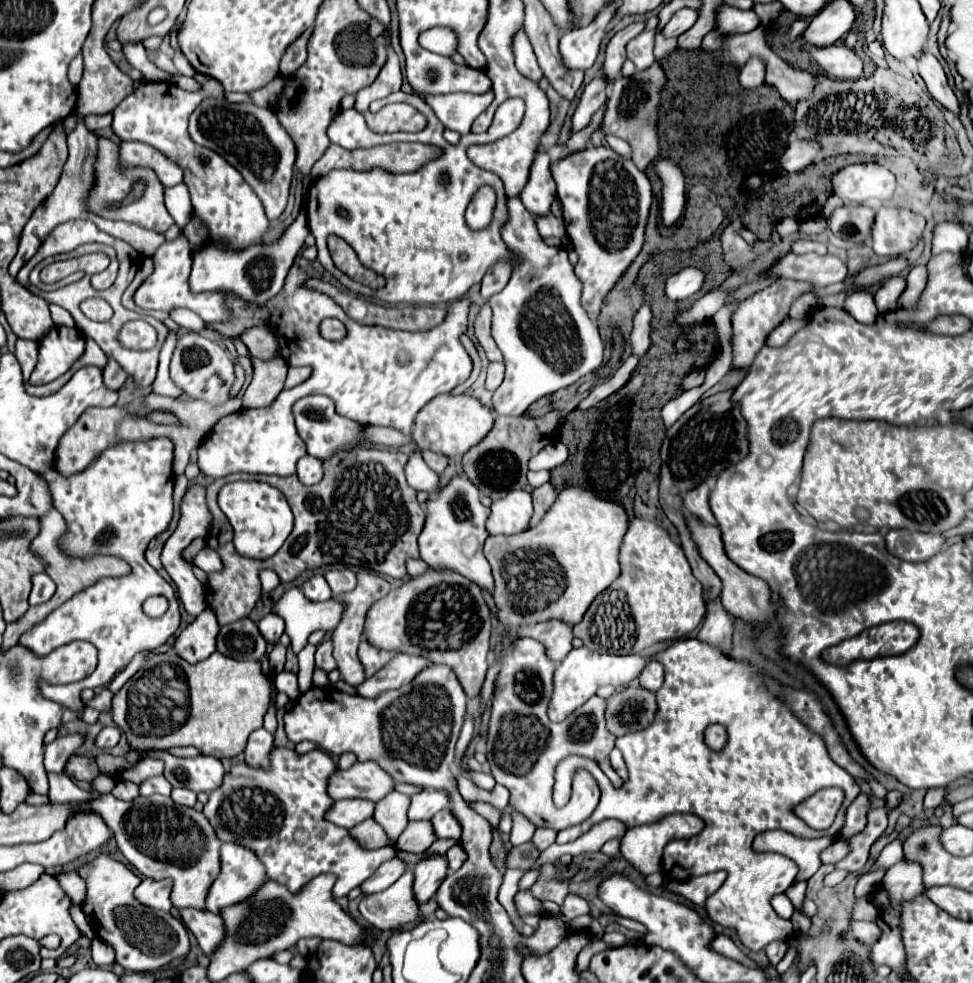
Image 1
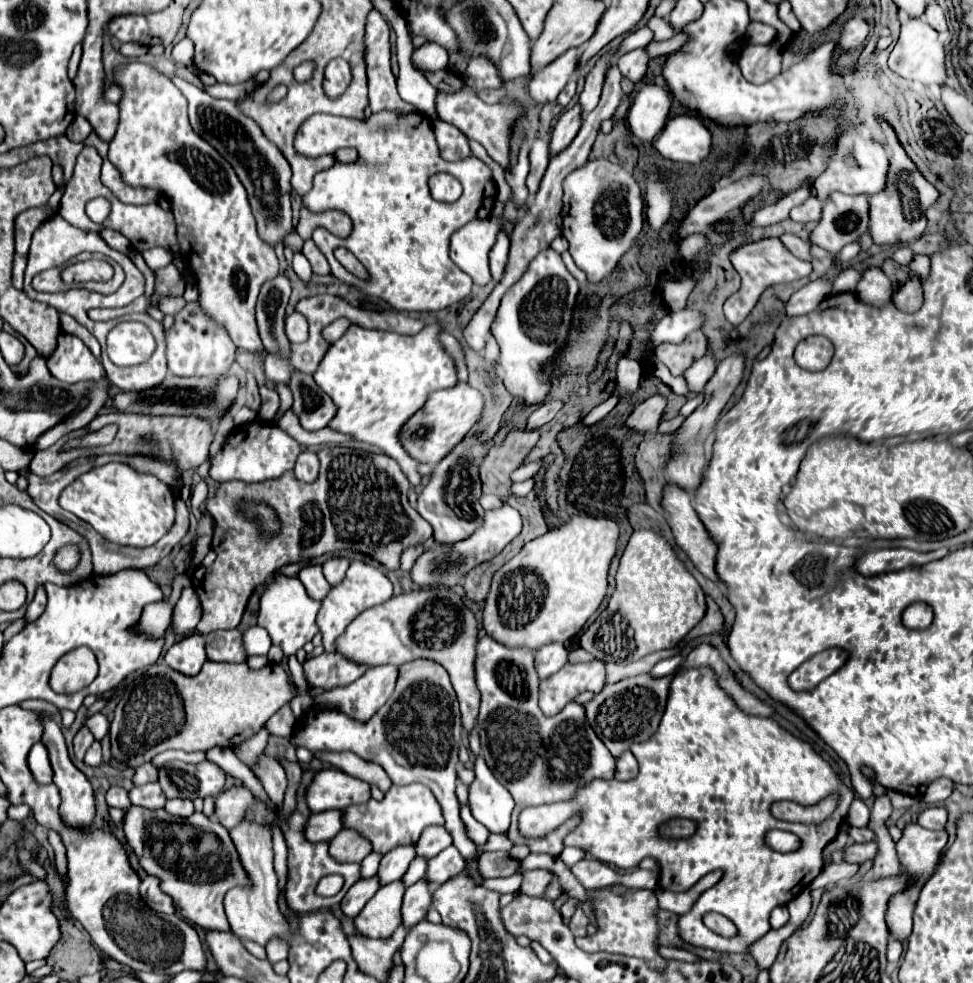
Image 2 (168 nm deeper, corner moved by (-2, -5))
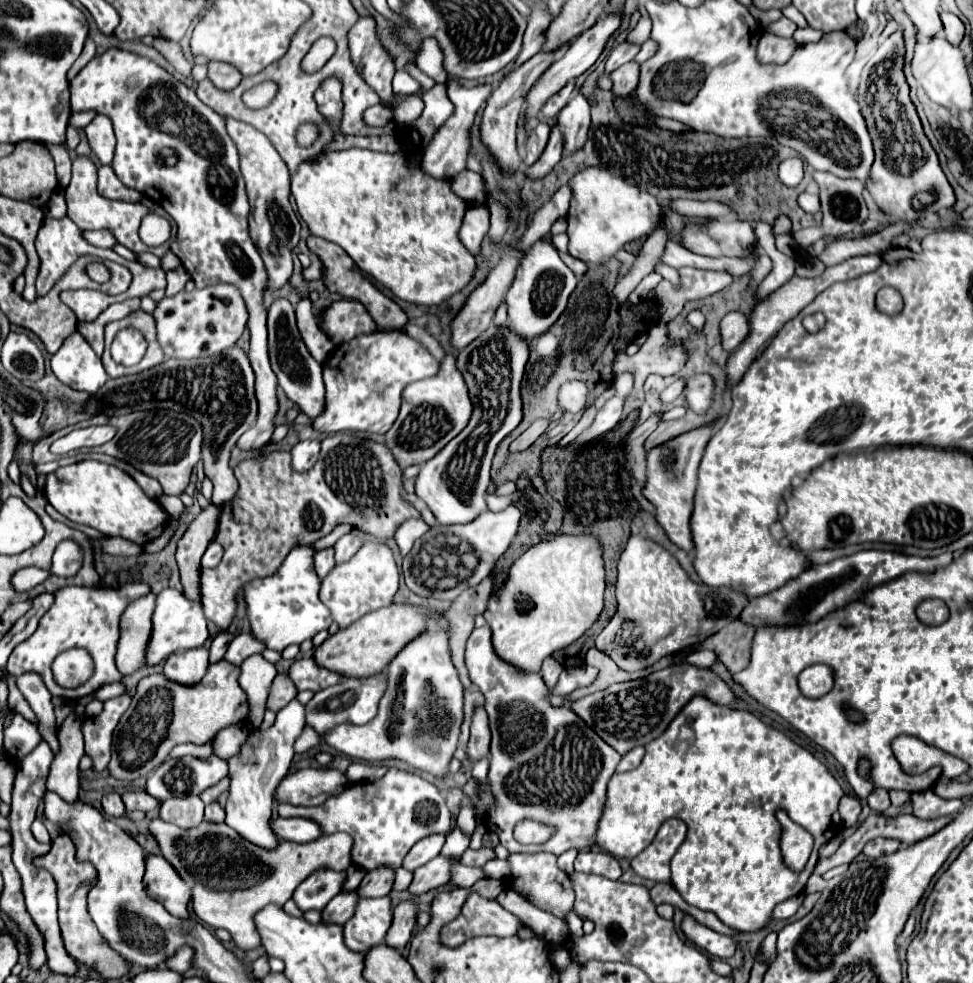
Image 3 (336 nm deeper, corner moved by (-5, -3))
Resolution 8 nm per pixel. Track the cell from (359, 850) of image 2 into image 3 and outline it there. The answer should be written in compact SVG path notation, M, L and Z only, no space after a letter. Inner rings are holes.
M155 816L149 820L149 832L157 840L163 858L167 858L177 874L185 882L193 880L191 902L199 920L213 928L225 928L233 942L243 950L251 950L261 944L261 938L253 926L255 912L271 902L283 906L299 882L319 868L341 872L353 864L353 842L349 834L329 834L307 844L281 842L277 850L269 852L247 842L245 838L239 838L239 834L225 822L217 824L203 820L199 826L179 828Z

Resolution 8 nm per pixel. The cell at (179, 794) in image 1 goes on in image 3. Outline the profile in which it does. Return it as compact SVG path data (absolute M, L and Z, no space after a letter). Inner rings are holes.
M199 796L169 798L161 804L161 818L177 826L197 826L203 820L203 802Z

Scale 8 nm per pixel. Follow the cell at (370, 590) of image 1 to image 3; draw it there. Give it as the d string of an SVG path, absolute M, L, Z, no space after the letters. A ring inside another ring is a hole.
M369 540L349 562L335 566L327 574L327 578L321 582L319 598L329 608L333 622L339 624L339 628L347 628L351 622L355 622L367 612L365 608L377 610L389 606L397 590L399 590L399 570L395 566L391 550L383 542Z

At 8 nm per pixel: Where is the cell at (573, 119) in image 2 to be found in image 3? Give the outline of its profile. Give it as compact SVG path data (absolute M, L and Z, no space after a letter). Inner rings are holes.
M555 124L551 128L551 136L549 136L549 144L543 152L543 156L539 158L539 162L535 162L531 168L527 168L527 174L531 178L543 178L545 174L549 174L553 170L553 166L561 160L563 156L563 146L565 146L565 138L563 132L559 128L559 124Z

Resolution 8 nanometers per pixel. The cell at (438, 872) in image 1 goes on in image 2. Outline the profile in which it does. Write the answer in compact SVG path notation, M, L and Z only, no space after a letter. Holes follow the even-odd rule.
M420 880L414 886L406 888L402 900L402 926L412 928L414 924L422 922L426 918L430 902L432 902L432 892L428 890L426 880Z

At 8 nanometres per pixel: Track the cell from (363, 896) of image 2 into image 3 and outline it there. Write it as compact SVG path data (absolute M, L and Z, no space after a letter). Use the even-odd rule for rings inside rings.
M357 890L337 894L337 896L325 906L325 910L323 910L323 920L325 920L325 922L333 922L333 924L345 924L345 922L355 914L357 902L359 902Z

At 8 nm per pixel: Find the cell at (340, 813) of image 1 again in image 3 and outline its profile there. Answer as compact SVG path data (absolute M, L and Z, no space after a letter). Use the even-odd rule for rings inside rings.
M277 818L271 824L271 828L277 838L297 842L297 844L313 842L323 834L321 826L309 818Z

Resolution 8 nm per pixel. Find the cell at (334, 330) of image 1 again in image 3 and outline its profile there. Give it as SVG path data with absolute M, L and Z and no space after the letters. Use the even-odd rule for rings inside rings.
M339 300L333 302L323 312L323 332L333 340L333 344L343 344L357 334L375 332L375 320L367 314L361 302L357 300Z

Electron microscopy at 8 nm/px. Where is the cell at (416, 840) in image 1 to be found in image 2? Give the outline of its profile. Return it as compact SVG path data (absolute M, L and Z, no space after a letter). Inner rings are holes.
M414 844L398 846L398 848L390 850L386 856L382 856L380 870L378 870L380 886L386 886L394 880L400 880L412 860L414 860Z

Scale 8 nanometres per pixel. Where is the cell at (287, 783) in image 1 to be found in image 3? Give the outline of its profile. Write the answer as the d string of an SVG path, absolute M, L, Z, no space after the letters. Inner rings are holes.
M321 868L297 886L297 890L293 892L293 900L303 912L311 908L323 910L339 892L343 892L345 880L347 872L333 872L329 868Z

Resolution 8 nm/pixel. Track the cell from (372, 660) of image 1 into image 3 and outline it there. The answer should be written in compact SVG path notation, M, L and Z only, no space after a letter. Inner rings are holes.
M301 658L295 660L289 668L289 678L297 686L297 690L313 690L319 692L343 680L343 674L331 672L315 662L315 658Z

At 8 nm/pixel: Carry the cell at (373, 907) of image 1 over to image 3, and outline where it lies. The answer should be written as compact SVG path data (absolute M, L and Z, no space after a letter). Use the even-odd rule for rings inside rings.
M391 896L363 898L357 904L353 918L343 926L345 944L355 952L367 952L373 946L383 944L383 938L391 926L391 914Z

